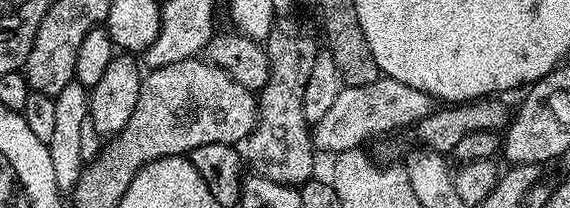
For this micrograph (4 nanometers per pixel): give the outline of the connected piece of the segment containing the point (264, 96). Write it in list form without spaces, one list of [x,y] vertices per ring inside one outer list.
[[[280,29],[272,31],[264,46],[271,63],[270,79],[266,87],[259,90],[257,125],[245,142],[244,153],[251,170],[257,176],[299,187],[315,174],[316,148],[305,119],[305,91],[316,56],[303,55],[300,52],[302,42]]]

